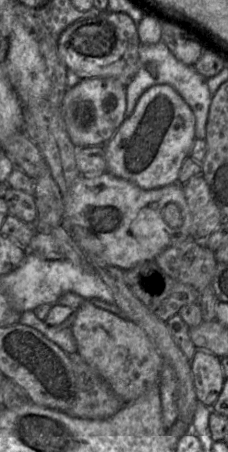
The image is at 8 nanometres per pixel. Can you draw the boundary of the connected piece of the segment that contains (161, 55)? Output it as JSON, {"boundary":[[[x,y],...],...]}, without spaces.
{"boundary":[[[163,41],[156,44],[140,44],[139,70],[126,87],[126,118],[133,113],[141,95],[154,85],[170,85],[180,94],[195,116],[195,138],[205,139],[208,112],[212,101],[207,78],[199,74],[194,66],[185,65],[177,60]]]}

